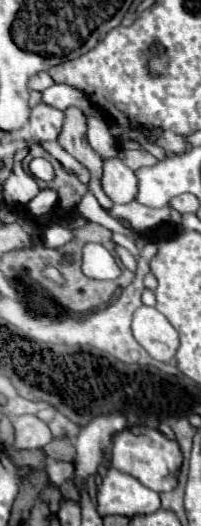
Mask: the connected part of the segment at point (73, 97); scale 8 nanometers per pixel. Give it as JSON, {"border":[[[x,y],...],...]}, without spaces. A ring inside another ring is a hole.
{"border":[[[52,85],[50,89],[42,91],[42,103],[54,107],[54,109],[68,109],[68,107],[78,107],[78,109],[86,109],[90,107],[86,95],[74,87],[68,85]]]}

